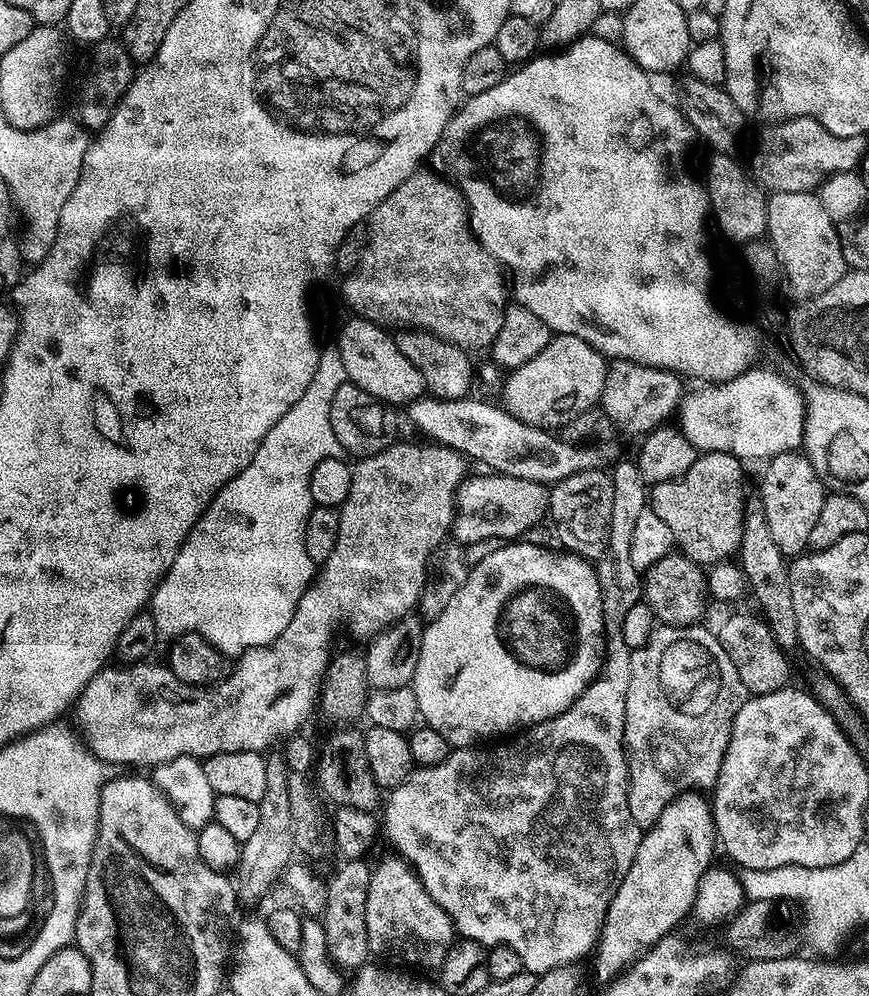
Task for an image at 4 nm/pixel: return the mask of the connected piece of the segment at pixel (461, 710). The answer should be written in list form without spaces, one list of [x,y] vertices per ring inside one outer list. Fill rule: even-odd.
[[[508,542],[503,546],[493,547],[488,555],[475,561],[468,569],[466,582],[458,586],[458,594],[450,598],[446,610],[438,614],[438,618],[427,621],[420,633],[420,649],[418,650],[418,666],[414,670],[411,687],[418,698],[420,719],[427,727],[438,730],[442,738],[453,749],[467,748],[477,742],[488,742],[500,738],[503,732],[511,728],[527,729],[534,724],[543,724],[562,714],[578,699],[588,685],[600,674],[602,657],[605,652],[605,633],[603,620],[603,598],[600,596],[597,569],[587,564],[580,556],[571,556],[568,552],[551,552],[548,548],[539,548],[536,544],[520,544],[524,542]]]

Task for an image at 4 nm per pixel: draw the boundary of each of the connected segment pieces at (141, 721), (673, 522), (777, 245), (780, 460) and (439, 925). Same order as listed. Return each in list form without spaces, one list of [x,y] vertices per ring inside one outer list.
[[[394,442],[386,450],[382,450],[373,456],[365,456],[355,461],[352,470],[352,481],[350,482],[350,494],[346,502],[341,504],[338,511],[340,514],[340,525],[338,526],[338,542],[330,554],[319,565],[314,579],[302,594],[298,606],[294,610],[294,618],[290,618],[290,626],[278,634],[278,638],[273,644],[267,644],[264,648],[252,648],[239,657],[238,666],[233,667],[232,672],[227,678],[221,680],[215,686],[197,686],[182,682],[172,672],[172,669],[163,663],[152,664],[130,664],[127,666],[105,666],[95,678],[84,688],[84,693],[74,705],[74,713],[78,719],[84,723],[83,735],[93,752],[100,757],[107,765],[112,764],[148,764],[155,766],[173,760],[179,756],[194,756],[197,758],[207,758],[219,752],[258,752],[263,753],[264,748],[268,748],[276,739],[287,738],[297,731],[296,728],[308,715],[312,708],[317,707],[318,697],[322,691],[322,681],[324,680],[330,657],[333,655],[332,639],[336,636],[339,628],[345,628],[352,636],[365,636],[371,638],[378,632],[383,632],[385,628],[395,625],[397,620],[404,619],[420,603],[420,591],[424,589],[424,581],[430,572],[430,561],[432,552],[439,544],[445,543],[446,537],[452,530],[452,514],[456,498],[456,489],[460,486],[460,481],[465,479],[464,472],[465,457],[453,448],[441,446],[436,442],[426,442],[428,444],[400,444]]]
[[[706,452],[697,455],[694,466],[670,482],[658,482],[650,488],[650,510],[670,526],[675,547],[692,559],[695,564],[711,566],[735,557],[740,550],[744,530],[745,465],[728,452]]]
[[[773,192],[768,196],[766,240],[774,246],[783,283],[786,288],[788,284],[797,301],[812,300],[843,278],[844,250],[836,230],[838,224],[826,214],[816,192]]]
[[[799,451],[779,452],[763,468],[758,495],[766,514],[766,526],[770,526],[770,535],[781,554],[785,558],[795,558],[808,548],[810,530],[814,530],[814,521],[822,510],[826,485],[818,478],[814,466],[810,466],[807,456]]]
[[[403,858],[395,859],[384,860],[372,868],[370,890],[366,894],[366,938],[369,953],[373,957],[385,956],[388,959],[385,961],[395,962],[397,965],[420,963],[439,965],[454,943],[452,920],[436,905],[434,898],[430,898],[430,894],[422,886],[408,861]]]

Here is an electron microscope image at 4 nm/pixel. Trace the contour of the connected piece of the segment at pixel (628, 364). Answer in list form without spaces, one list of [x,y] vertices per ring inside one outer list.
[[[612,360],[608,366],[606,382],[600,395],[599,407],[612,419],[621,433],[640,432],[647,434],[653,428],[665,423],[668,415],[673,415],[682,398],[681,377],[664,368],[651,368],[645,364],[635,364],[633,360]]]

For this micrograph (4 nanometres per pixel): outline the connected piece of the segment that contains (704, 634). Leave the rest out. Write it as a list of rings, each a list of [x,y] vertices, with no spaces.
[[[656,626],[649,641],[640,649],[632,650],[632,657],[630,658],[630,690],[626,690],[626,714],[624,715],[624,750],[628,757],[628,805],[630,806],[630,818],[634,818],[634,822],[642,830],[652,828],[654,822],[658,822],[664,807],[680,795],[685,787],[683,772],[687,768],[696,768],[700,764],[701,782],[708,784],[708,786],[715,785],[722,766],[722,758],[726,754],[726,746],[730,742],[732,723],[746,699],[742,678],[738,678],[738,670],[734,670],[734,662],[730,662],[726,650],[722,650],[719,635],[713,629],[711,632],[710,629],[704,627],[671,628]]]

